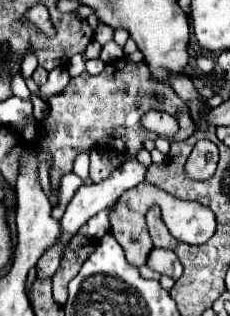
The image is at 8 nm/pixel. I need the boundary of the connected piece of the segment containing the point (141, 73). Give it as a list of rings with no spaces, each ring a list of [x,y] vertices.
[[[120,59],[106,63],[104,71],[96,77],[86,71],[80,77],[70,79],[66,89],[48,101],[48,115],[38,125],[36,145],[52,155],[50,165],[50,203],[58,205],[58,187],[62,175],[72,171],[78,153],[92,147],[102,147],[106,151],[116,151],[124,159],[134,159],[142,149],[144,141],[154,139],[152,133],[142,129],[140,117],[148,109],[160,109],[162,103],[152,101],[152,93],[162,93],[162,85],[150,81],[150,71],[146,63],[132,63],[130,59]]]

